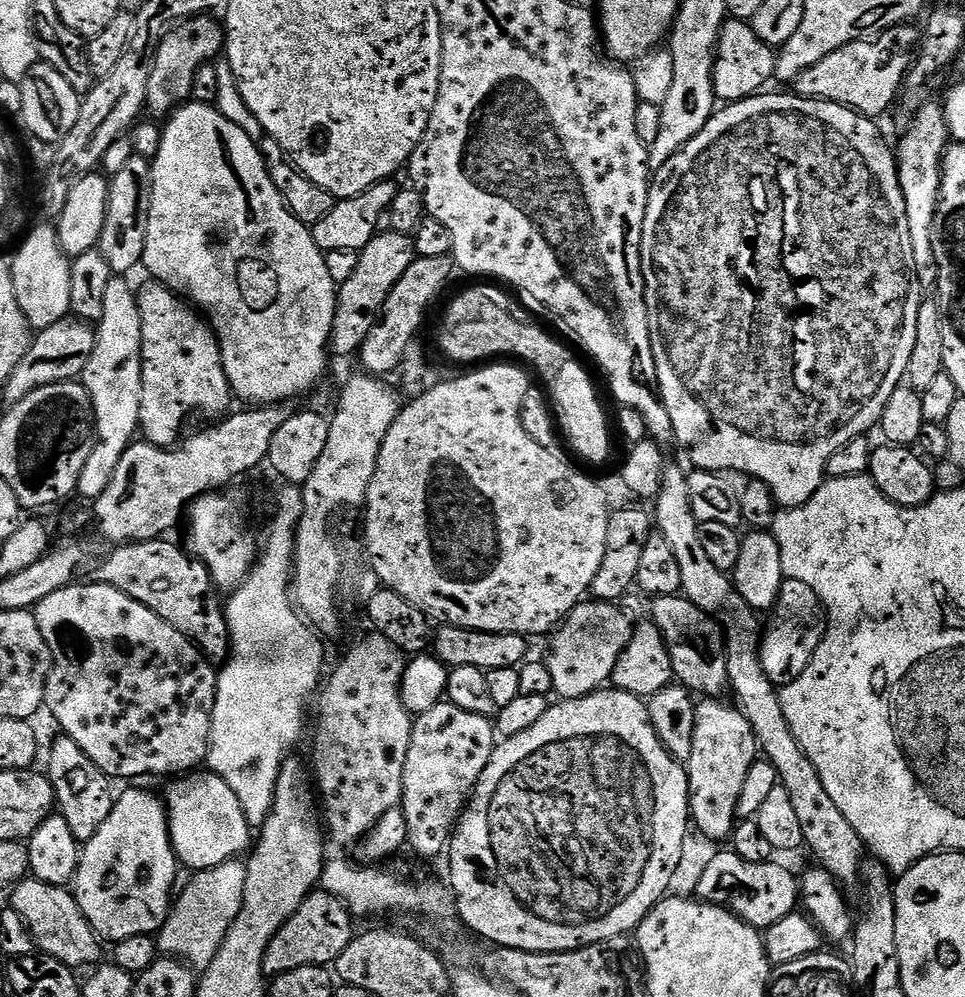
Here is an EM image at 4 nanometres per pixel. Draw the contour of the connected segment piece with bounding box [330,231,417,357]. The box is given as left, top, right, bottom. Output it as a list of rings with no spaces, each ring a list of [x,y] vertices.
[[[390,231],[375,236],[358,254],[360,260],[356,269],[339,285],[336,294],[336,313],[332,327],[330,348],[340,356],[355,357],[360,347],[366,342],[370,330],[374,330],[376,321],[380,319],[380,311],[384,309],[386,298],[390,298],[390,290],[398,286],[398,278],[406,274],[406,269],[415,262],[416,242],[409,234]]]

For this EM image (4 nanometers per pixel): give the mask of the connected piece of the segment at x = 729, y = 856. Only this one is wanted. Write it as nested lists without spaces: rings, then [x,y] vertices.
[[[725,850],[705,866],[696,884],[695,895],[706,904],[717,904],[720,908],[728,909],[751,928],[766,930],[774,926],[774,922],[786,918],[786,914],[797,911],[802,900],[798,876],[776,863],[742,862],[735,852]]]

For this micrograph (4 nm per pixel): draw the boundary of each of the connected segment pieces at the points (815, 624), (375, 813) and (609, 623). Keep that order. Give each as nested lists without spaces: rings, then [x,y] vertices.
[[[785,580],[780,588],[780,597],[776,599],[776,607],[771,609],[772,621],[766,624],[766,639],[763,641],[762,655],[764,669],[770,682],[783,686],[794,682],[810,666],[818,646],[824,640],[826,613],[823,602],[814,594],[806,582]]]
[[[369,634],[341,658],[332,677],[323,681],[310,768],[331,843],[355,845],[386,810],[401,803],[402,774],[414,723],[412,713],[402,706],[400,693],[405,663],[399,648],[386,638]]]
[[[588,598],[577,604],[555,629],[552,645],[548,648],[546,663],[553,693],[560,700],[573,700],[601,691],[611,681],[614,666],[628,645],[633,627],[633,621],[628,621],[627,614],[615,603]]]

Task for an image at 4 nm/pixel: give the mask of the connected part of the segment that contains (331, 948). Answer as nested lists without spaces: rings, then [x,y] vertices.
[[[323,890],[311,892],[296,913],[281,926],[278,934],[274,934],[264,955],[265,977],[275,978],[283,972],[298,970],[298,966],[335,965],[342,950],[350,946],[354,935],[352,923],[354,917],[340,899]]]

